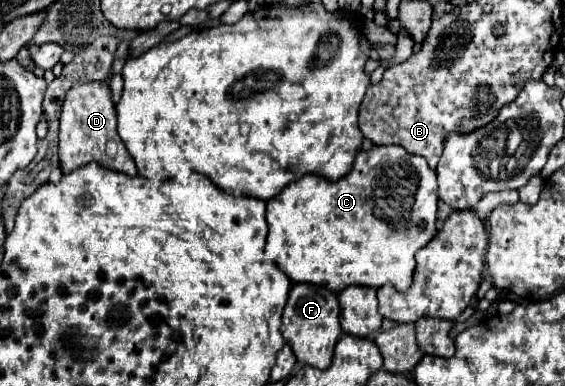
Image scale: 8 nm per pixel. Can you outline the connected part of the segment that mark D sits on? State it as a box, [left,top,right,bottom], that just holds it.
[59,81,135,175]

